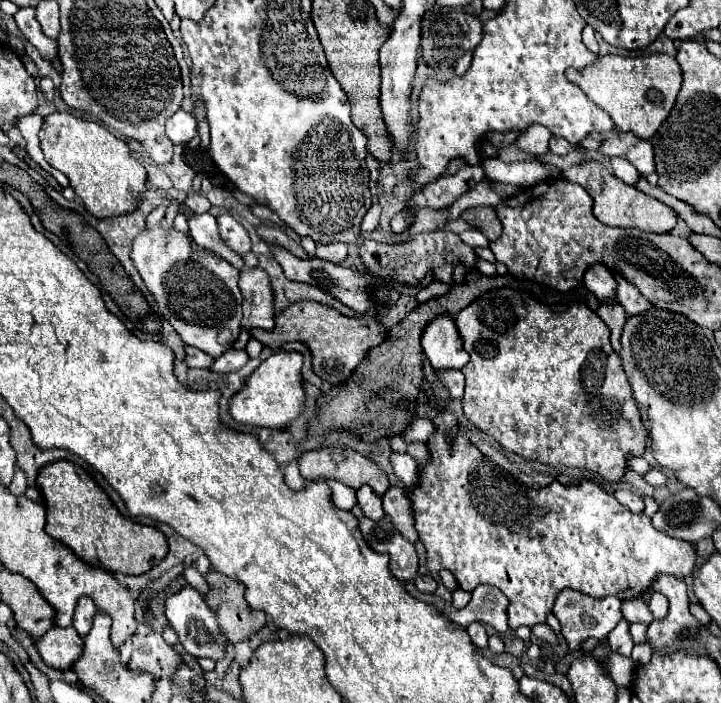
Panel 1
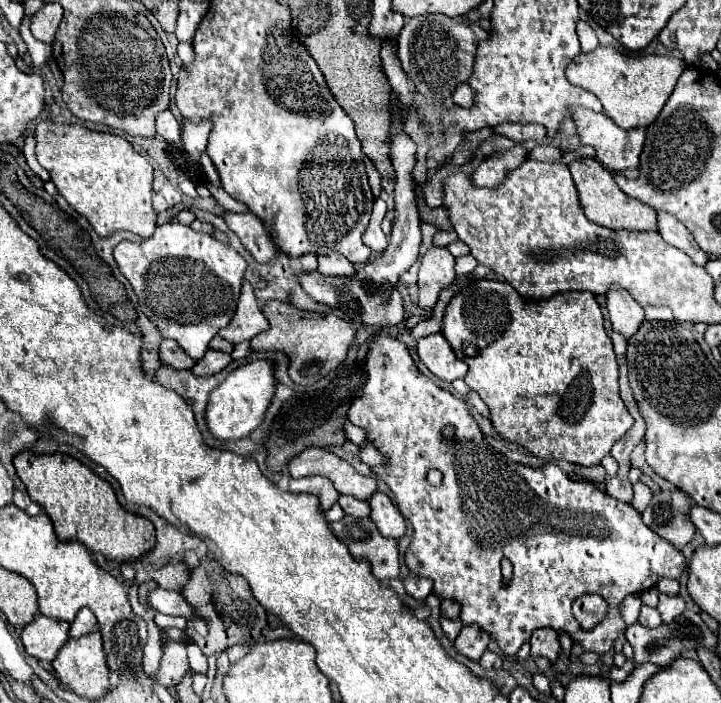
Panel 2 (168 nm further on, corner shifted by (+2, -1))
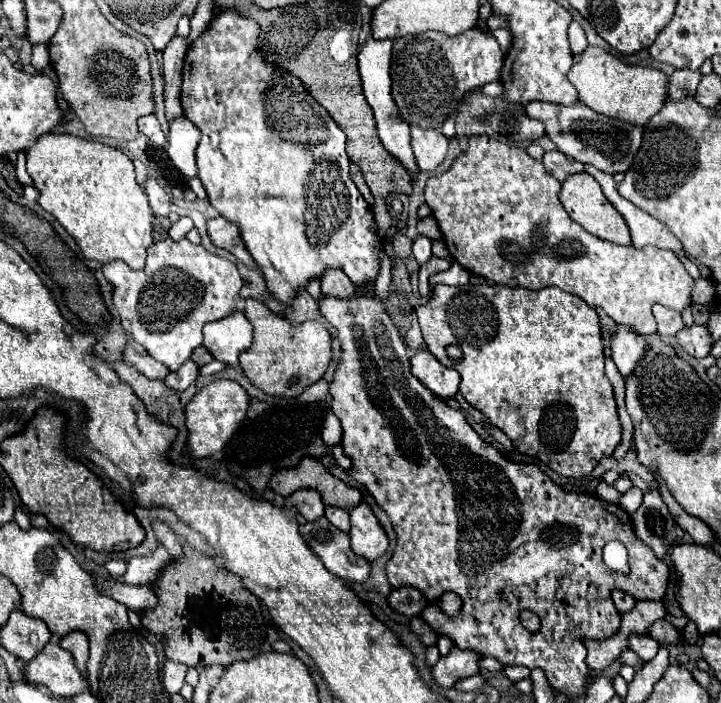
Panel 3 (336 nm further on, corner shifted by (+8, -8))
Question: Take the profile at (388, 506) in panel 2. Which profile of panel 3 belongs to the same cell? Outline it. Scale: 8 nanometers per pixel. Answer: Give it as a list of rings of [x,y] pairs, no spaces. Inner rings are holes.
[[[364,501],[350,511],[350,525],[350,549],[356,557],[372,563],[386,553],[388,537]]]

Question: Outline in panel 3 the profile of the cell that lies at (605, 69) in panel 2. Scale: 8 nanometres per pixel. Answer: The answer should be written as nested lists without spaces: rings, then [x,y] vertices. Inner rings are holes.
[[[592,45],[586,47],[580,55],[574,55],[568,79],[576,87],[578,99],[590,109],[638,125],[646,125],[652,119],[652,115],[660,111],[666,99],[668,85],[668,77],[662,71],[642,65],[626,65],[602,47]]]

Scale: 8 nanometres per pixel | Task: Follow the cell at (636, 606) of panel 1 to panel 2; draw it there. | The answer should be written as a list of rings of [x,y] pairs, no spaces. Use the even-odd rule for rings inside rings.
[[[642,606],[642,612],[640,612],[640,616],[638,616],[638,622],[642,624],[642,626],[658,626],[658,624],[662,624],[662,618],[660,618],[660,614],[658,614],[658,610],[656,608],[648,608],[648,606]]]

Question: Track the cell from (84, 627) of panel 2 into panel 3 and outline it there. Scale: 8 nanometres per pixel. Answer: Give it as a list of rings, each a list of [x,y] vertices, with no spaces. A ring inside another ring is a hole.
[[[80,631],[68,633],[64,639],[60,639],[60,647],[66,649],[72,657],[80,673],[86,671],[86,661],[88,661],[88,637]]]

